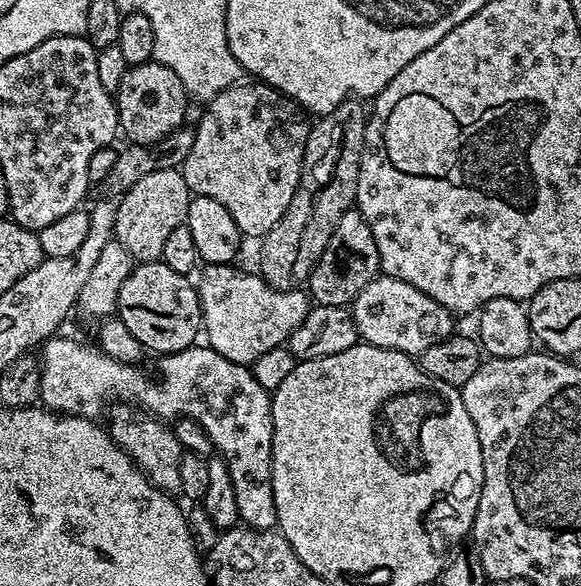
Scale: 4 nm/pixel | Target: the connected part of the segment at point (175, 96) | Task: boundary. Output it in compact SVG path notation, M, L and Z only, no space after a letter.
M155 60L131 66L127 72L123 72L115 101L120 133L126 134L134 146L155 144L171 132L182 129L185 109L191 105L179 76Z

